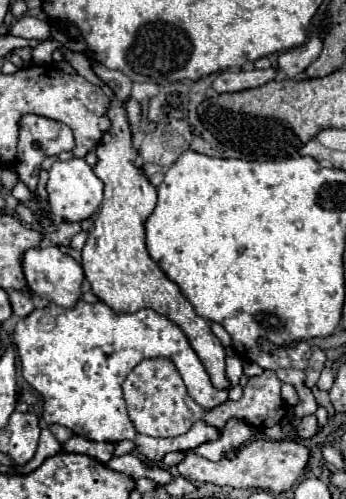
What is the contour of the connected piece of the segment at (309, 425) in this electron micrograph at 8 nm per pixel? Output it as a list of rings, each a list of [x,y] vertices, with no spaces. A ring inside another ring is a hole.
[[[304,416],[296,428],[298,436],[300,438],[312,438],[316,432],[318,432],[318,422],[316,422],[316,416]]]

